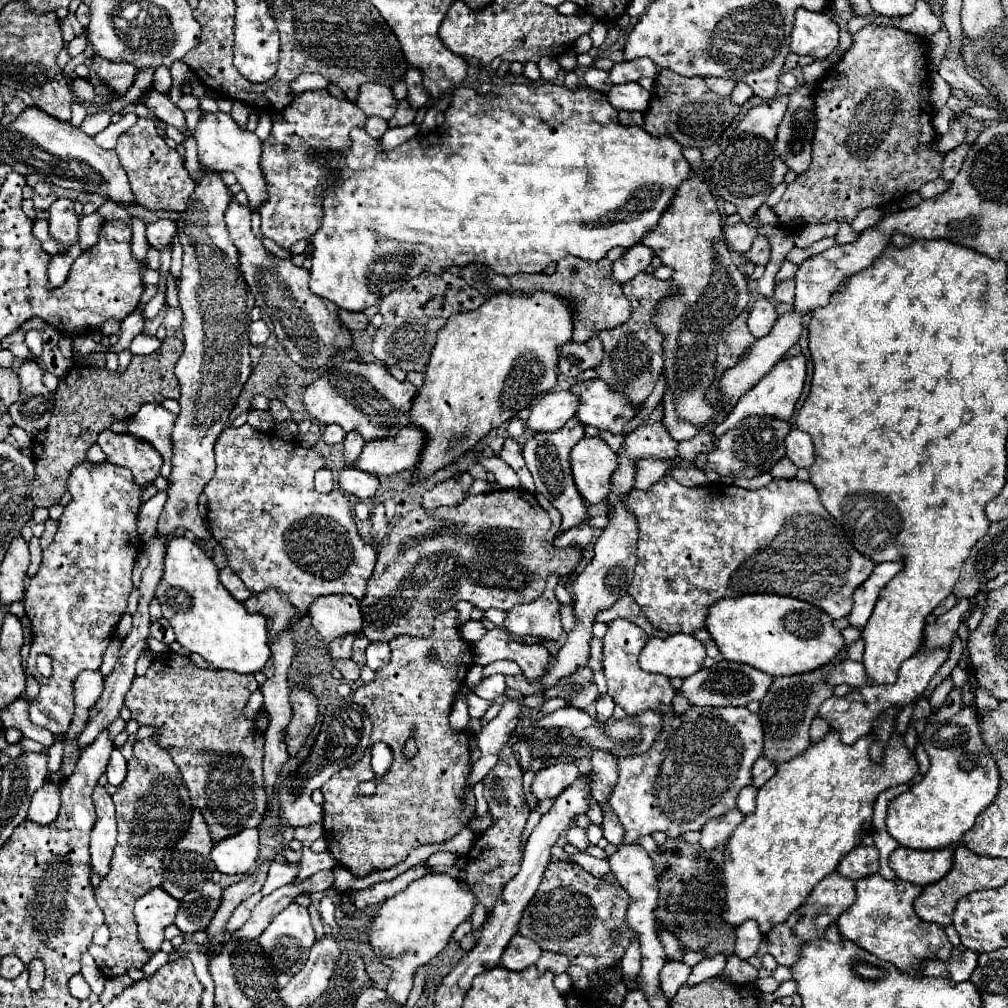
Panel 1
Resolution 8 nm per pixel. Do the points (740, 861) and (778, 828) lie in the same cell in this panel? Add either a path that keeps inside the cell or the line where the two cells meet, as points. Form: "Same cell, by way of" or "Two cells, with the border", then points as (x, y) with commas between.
Same cell, by way of (764, 847)

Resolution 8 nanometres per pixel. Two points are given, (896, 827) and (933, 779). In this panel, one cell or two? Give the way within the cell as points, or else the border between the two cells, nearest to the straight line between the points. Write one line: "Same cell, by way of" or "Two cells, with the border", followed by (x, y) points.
Same cell, by way of (923, 801)

